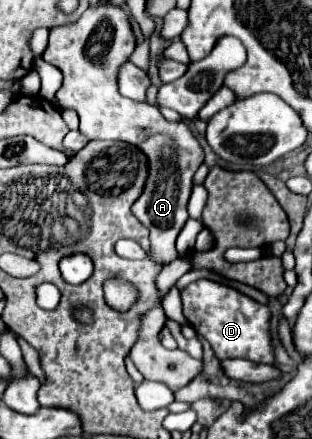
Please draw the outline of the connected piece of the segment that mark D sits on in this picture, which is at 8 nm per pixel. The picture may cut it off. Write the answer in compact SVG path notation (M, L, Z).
M211 280L193 282L183 290L181 300L189 324L211 344L218 359L247 358L261 364L275 364L275 346L269 328L271 310L267 306Z

